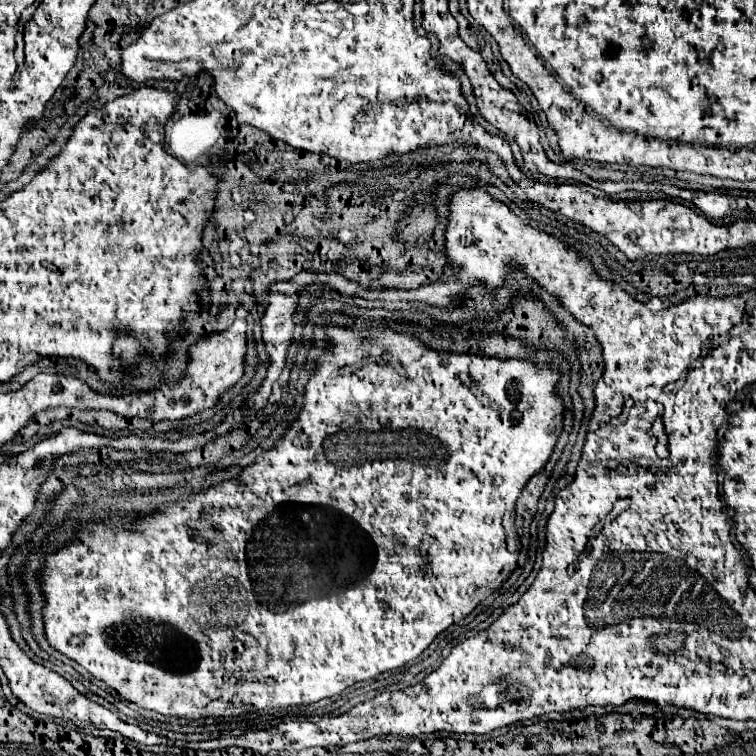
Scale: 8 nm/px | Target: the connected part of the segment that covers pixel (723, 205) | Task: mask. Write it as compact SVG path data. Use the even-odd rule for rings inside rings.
M699 192L693 198L693 204L707 216L713 218L721 218L725 216L729 210L735 208L735 198L727 196L727 194L713 194L713 192Z

